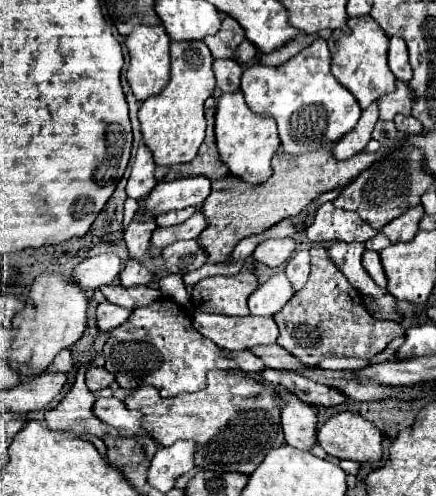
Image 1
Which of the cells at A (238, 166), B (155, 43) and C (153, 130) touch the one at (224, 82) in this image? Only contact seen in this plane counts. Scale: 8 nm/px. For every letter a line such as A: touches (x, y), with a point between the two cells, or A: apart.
A: touches (228, 91)
B: apart
C: touches (213, 74)

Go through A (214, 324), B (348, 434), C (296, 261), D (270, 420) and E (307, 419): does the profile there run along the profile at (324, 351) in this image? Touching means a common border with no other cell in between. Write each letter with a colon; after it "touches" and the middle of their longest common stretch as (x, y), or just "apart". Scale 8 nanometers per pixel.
A: touches (277, 327)
B: apart
C: touches (309, 271)
D: apart
E: apart

